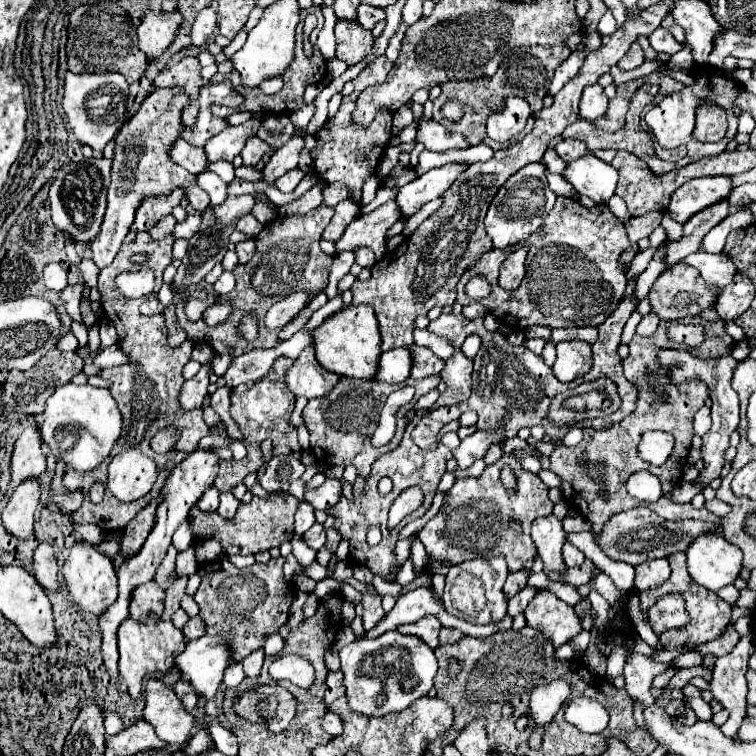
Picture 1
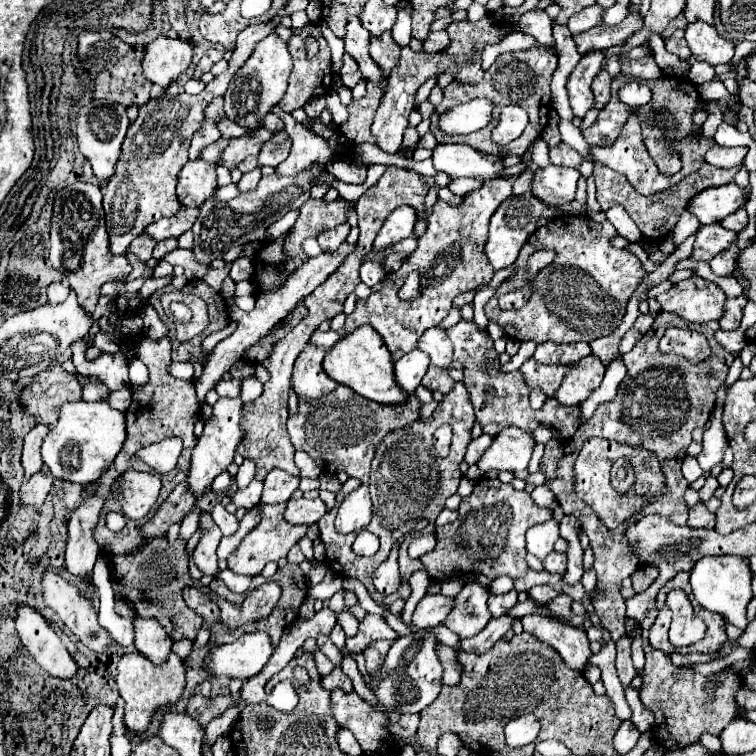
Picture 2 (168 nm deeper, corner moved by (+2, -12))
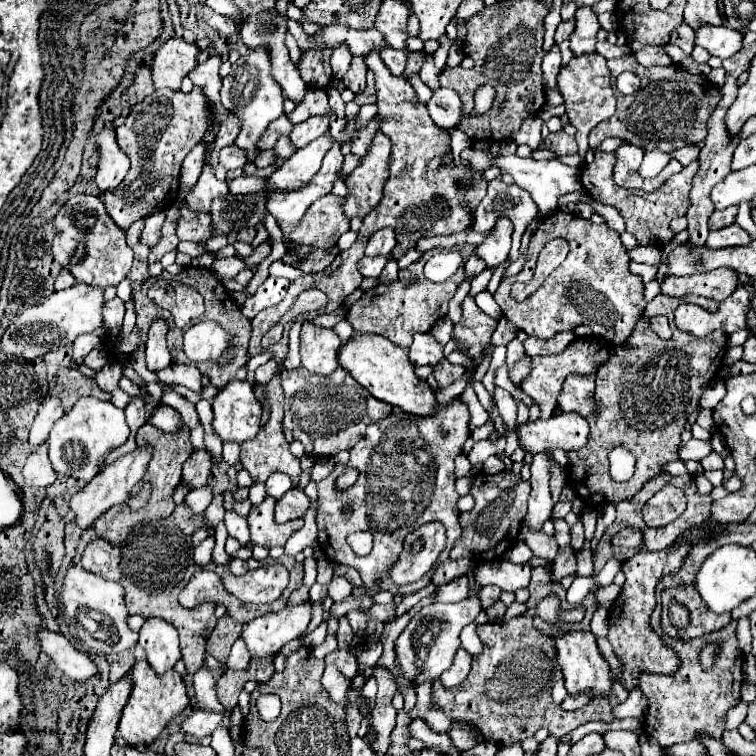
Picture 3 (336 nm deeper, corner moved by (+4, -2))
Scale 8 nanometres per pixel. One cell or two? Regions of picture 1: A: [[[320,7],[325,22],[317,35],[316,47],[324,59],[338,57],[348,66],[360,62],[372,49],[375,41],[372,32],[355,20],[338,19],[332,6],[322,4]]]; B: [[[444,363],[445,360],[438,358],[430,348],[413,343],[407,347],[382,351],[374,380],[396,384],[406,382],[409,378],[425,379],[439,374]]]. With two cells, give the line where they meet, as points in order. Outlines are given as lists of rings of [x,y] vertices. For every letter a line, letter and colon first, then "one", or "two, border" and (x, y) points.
A: two, border (337, 18), (333, 28), (334, 44), (336, 46), (334, 53), (336, 56)
B: two, border (407, 347), (406, 349), (410, 356), (409, 377)

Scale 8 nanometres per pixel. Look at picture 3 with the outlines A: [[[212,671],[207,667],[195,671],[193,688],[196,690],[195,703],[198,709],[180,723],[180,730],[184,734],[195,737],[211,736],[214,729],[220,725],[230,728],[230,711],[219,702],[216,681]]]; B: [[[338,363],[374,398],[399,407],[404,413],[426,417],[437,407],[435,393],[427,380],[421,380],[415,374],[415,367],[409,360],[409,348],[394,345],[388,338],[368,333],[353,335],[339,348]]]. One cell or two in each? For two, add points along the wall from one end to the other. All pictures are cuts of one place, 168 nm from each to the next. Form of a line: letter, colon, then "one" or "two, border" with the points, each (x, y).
A: two, border (198, 709), (217, 713), (226, 711)
B: one

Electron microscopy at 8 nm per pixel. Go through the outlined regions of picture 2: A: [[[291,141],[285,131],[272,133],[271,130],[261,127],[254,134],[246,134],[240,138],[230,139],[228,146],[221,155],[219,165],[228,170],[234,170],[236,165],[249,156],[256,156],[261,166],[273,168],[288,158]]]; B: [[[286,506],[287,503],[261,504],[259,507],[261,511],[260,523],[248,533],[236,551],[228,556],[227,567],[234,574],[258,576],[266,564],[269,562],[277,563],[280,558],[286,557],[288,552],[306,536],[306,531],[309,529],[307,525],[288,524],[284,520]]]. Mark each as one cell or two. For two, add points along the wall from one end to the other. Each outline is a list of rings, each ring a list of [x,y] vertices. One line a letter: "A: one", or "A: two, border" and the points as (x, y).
A: two, border (274, 133), (261, 147), (257, 156)
B: one

